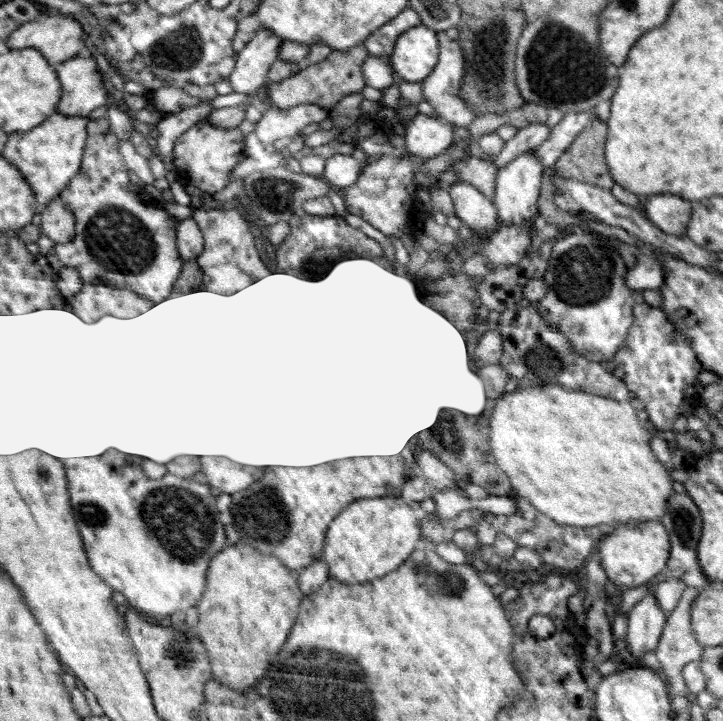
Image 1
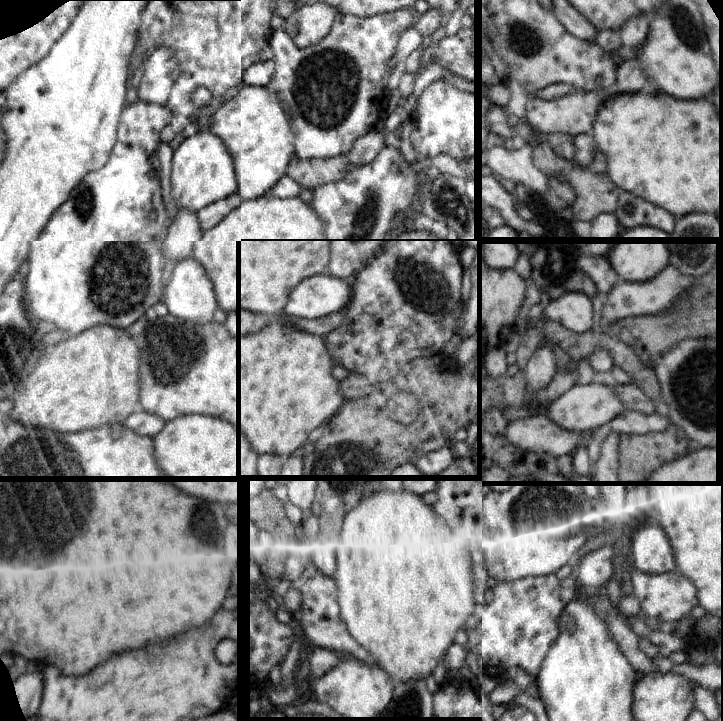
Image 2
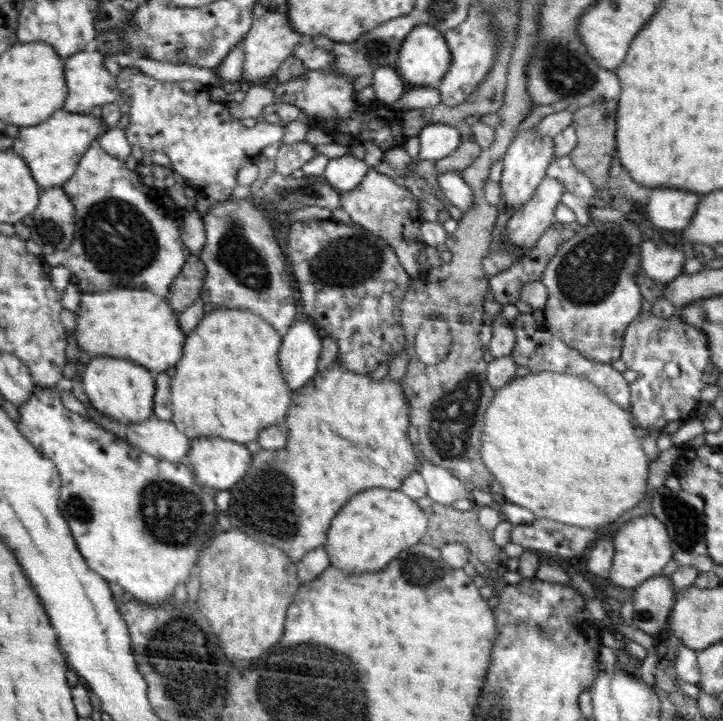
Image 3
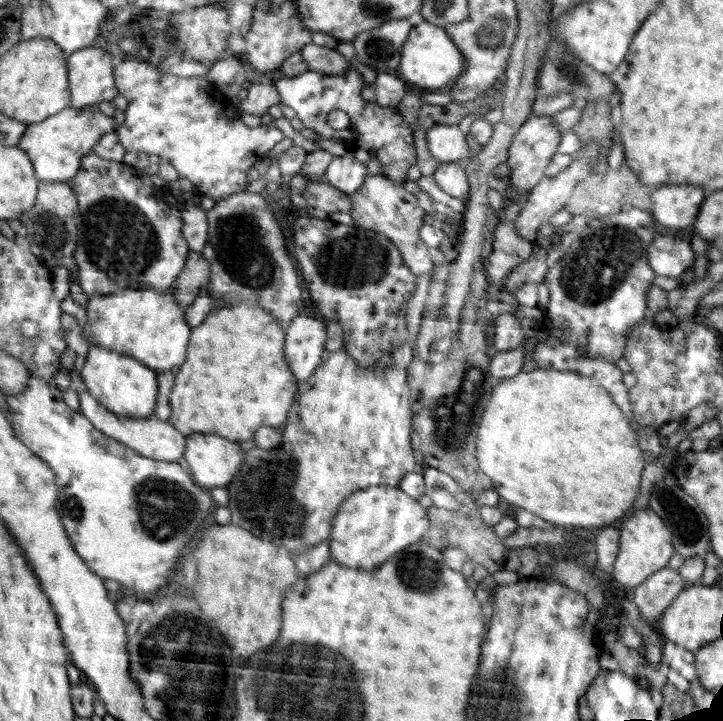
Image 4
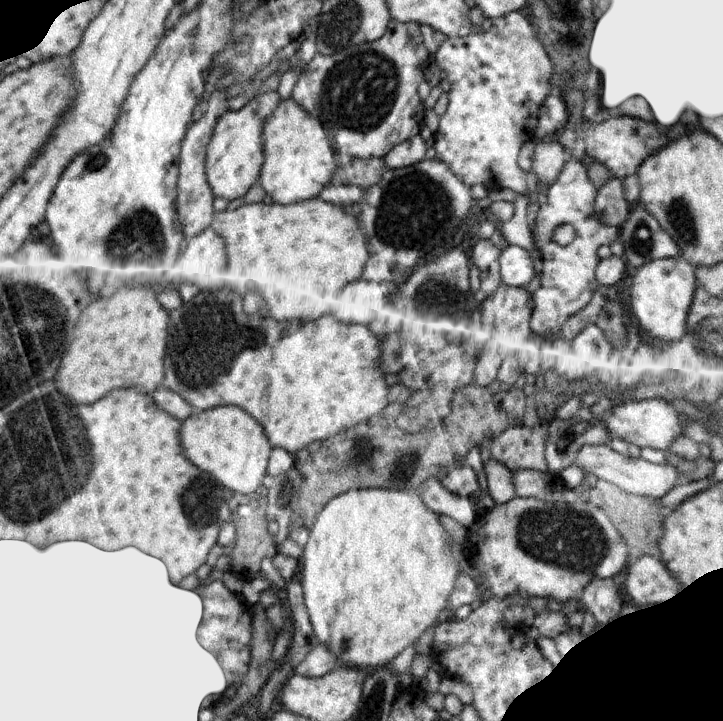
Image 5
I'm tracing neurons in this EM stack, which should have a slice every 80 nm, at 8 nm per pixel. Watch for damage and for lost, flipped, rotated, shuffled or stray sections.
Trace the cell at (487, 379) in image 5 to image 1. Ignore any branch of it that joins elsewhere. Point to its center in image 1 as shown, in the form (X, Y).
(385, 195)

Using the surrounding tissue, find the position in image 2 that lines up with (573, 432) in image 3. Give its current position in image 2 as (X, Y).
(424, 573)

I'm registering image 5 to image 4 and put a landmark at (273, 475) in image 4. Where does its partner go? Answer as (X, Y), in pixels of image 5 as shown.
(225, 332)

